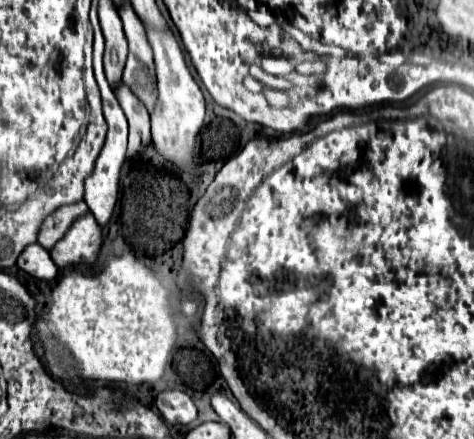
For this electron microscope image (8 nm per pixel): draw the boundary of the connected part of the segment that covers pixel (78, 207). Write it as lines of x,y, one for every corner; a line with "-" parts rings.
84,201
80,203
72,203
72,205
66,205
66,207
60,207
56,209
50,217
46,217
46,221
42,223
42,229
40,229
40,235
38,235
38,243
44,247
44,249
52,249
64,235
66,231
70,229
70,225
88,213
88,205

